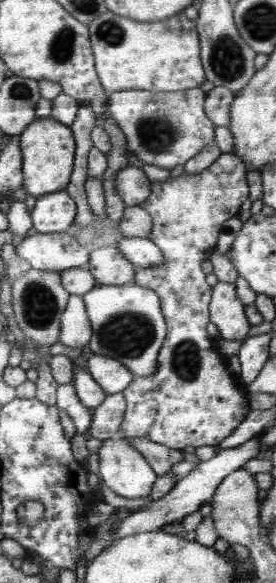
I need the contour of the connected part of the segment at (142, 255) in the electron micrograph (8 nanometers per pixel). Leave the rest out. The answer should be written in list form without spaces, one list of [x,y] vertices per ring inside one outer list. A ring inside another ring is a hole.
[[[126,237],[118,241],[118,249],[126,255],[133,265],[137,268],[151,268],[164,264],[164,255],[160,247],[149,237]]]

